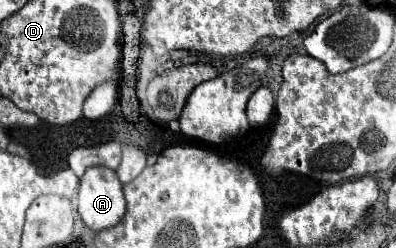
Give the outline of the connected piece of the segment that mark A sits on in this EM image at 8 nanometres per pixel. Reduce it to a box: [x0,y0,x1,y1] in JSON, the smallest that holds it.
[79,167,125,231]

